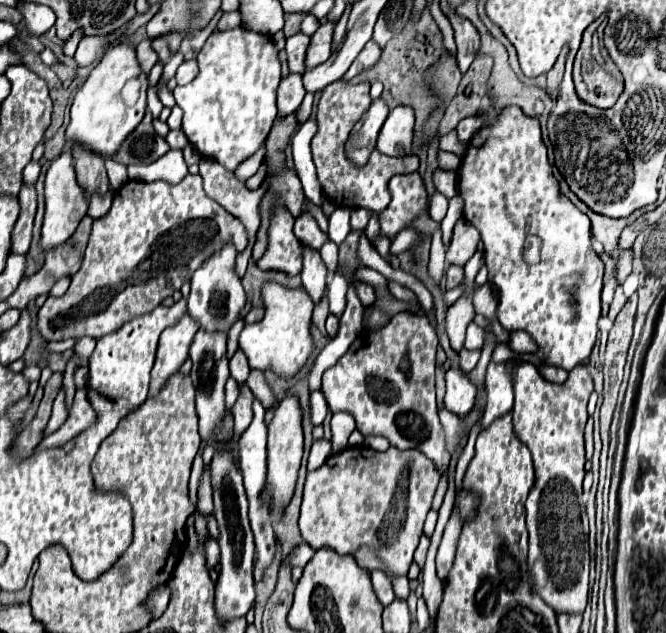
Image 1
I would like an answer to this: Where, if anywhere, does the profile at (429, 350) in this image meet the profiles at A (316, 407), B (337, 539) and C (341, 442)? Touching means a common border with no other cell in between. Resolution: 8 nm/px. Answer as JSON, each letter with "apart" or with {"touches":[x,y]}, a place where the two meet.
{"A":{"touches":[325,399]},"B":{"touches":[422,452]},"C":{"touches":[349,413]}}

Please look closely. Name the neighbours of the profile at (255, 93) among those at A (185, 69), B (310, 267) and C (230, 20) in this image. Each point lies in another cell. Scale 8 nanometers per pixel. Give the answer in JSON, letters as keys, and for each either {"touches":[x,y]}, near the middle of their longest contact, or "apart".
{"A":{"touches":[192,79]},"B":"apart","C":{"touches":[228,29]}}

